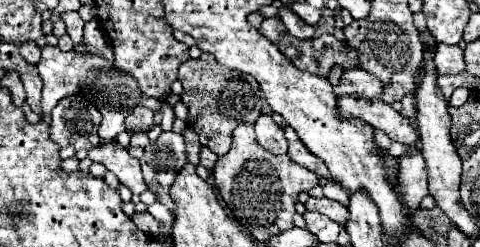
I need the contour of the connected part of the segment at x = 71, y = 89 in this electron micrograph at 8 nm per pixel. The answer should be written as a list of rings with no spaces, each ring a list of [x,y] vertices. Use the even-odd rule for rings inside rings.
[[[45,46],[37,68],[43,78],[41,106],[43,106],[45,114],[49,114],[53,110],[53,106],[67,96],[97,90],[97,98],[93,104],[103,114],[103,140],[115,140],[115,136],[125,130],[125,118],[133,112],[133,108],[137,108],[141,104],[141,90],[139,90],[137,80],[133,76],[117,70],[113,66],[113,62],[105,60],[103,56],[75,54],[73,50],[63,52],[57,46]]]

